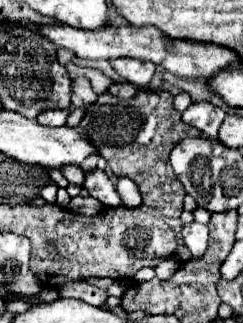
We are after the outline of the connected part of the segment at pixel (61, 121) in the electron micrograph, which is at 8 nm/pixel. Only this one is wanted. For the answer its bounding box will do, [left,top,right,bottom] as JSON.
[37,108,71,128]

